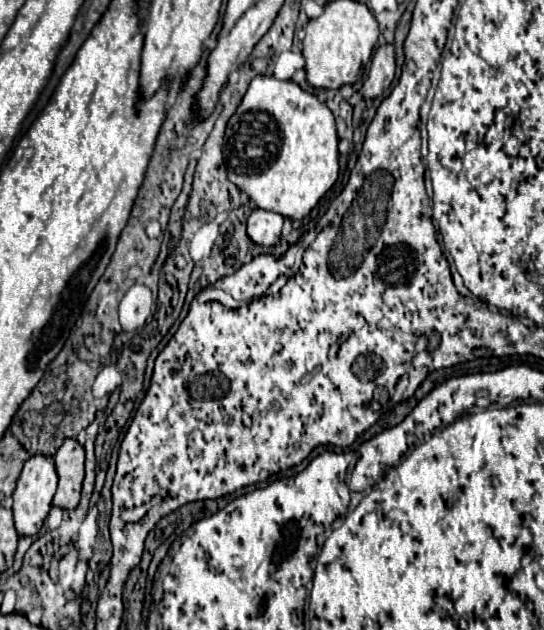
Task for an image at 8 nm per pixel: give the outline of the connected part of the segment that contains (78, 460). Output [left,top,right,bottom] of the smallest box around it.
[53,438,85,508]

